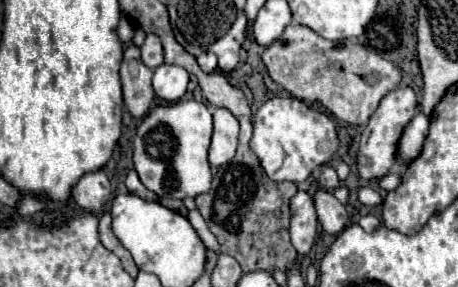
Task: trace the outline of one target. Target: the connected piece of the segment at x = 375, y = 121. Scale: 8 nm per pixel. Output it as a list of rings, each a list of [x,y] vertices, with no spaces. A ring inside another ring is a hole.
[[[399,86],[395,90],[391,90],[377,106],[375,114],[371,116],[367,128],[365,128],[365,138],[361,138],[359,142],[359,152],[357,152],[357,166],[359,166],[359,174],[365,180],[377,180],[383,178],[389,168],[397,162],[397,140],[401,136],[401,130],[409,124],[409,120],[415,116],[415,92],[411,86]]]

